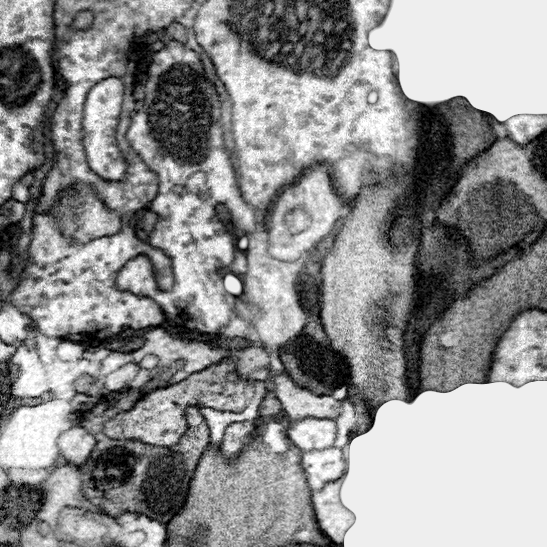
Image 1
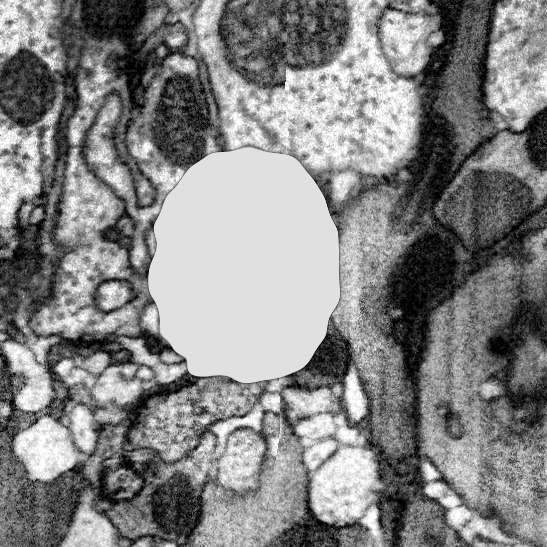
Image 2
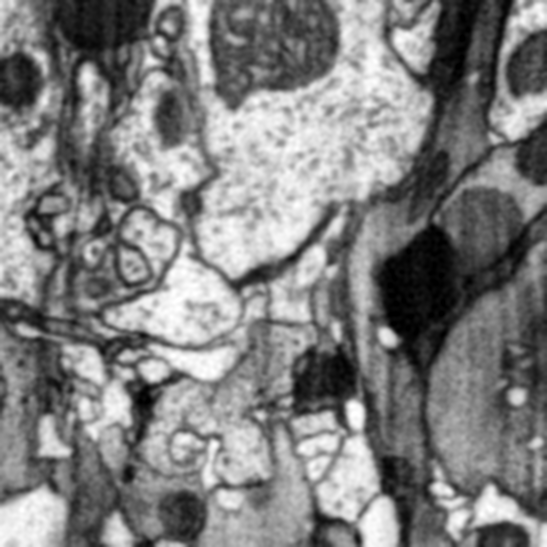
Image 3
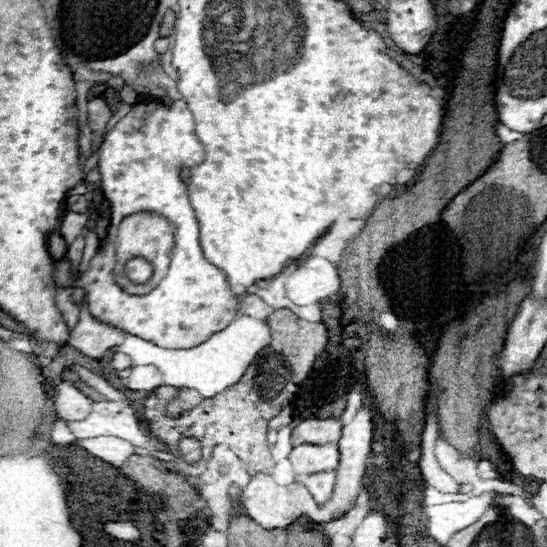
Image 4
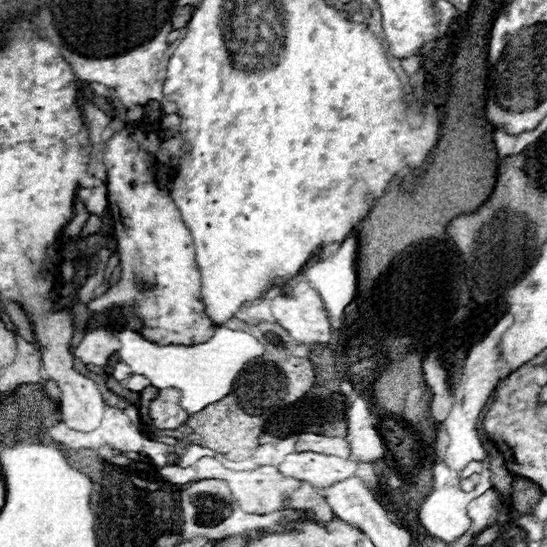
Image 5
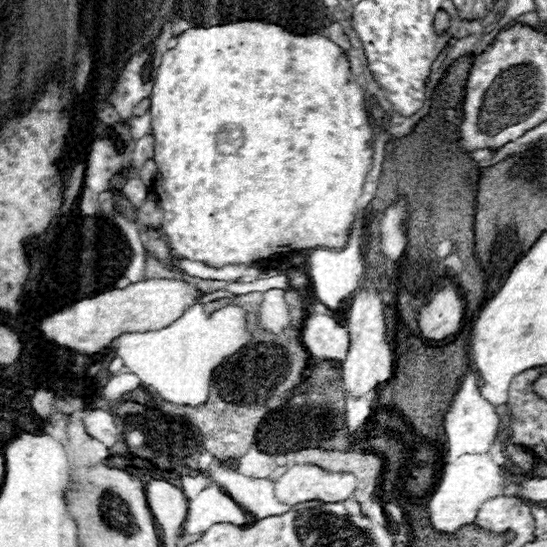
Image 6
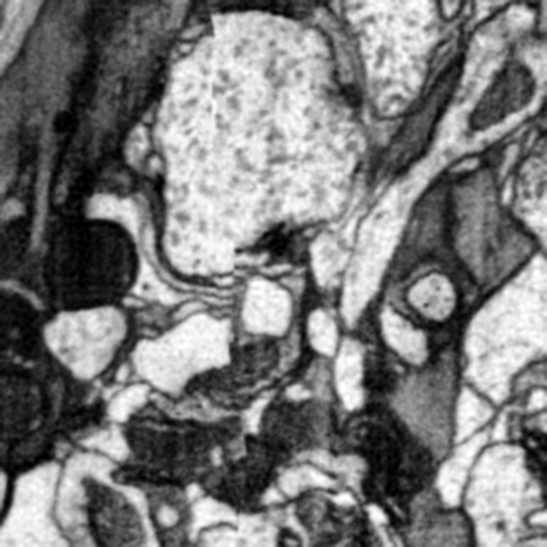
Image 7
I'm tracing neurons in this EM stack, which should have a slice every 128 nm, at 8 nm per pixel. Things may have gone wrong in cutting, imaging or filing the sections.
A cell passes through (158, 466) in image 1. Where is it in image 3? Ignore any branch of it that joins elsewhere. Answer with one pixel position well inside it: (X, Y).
(157, 507)

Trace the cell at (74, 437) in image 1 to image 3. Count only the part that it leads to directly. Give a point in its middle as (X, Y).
(85, 409)

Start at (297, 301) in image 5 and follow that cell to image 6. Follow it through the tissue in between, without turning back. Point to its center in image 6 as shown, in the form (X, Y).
(327, 339)

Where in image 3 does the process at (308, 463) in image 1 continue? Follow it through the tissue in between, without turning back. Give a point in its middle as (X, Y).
(317, 469)

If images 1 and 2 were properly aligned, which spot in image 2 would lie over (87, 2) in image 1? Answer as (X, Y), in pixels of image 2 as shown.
(96, 10)

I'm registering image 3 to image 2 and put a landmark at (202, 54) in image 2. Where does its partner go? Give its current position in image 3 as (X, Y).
(201, 42)

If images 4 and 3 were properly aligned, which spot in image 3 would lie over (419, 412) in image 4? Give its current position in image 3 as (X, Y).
(424, 415)

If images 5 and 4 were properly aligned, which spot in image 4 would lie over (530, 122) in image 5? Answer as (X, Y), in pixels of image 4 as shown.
(534, 116)

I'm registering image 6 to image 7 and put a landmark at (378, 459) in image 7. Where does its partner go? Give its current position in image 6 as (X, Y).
(380, 466)

